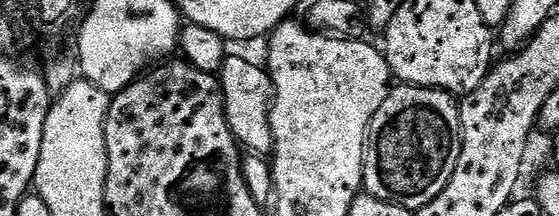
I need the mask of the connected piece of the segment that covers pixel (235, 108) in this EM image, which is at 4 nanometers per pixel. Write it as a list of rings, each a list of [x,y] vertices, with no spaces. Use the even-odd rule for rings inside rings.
[[[230,55],[221,66],[219,79],[225,98],[225,116],[233,135],[237,137],[238,145],[246,149],[249,147],[250,153],[268,157],[274,150],[274,124],[270,120],[271,105],[275,97],[272,76],[262,65],[260,68],[241,56]]]

